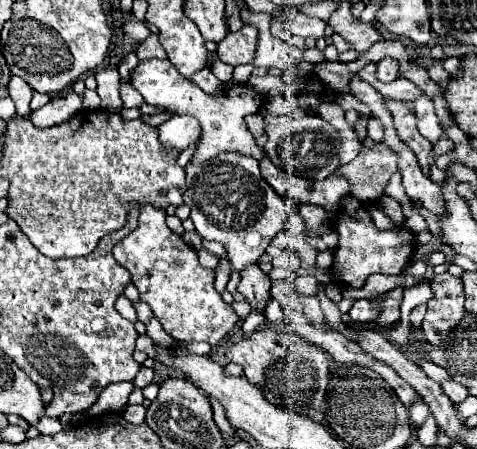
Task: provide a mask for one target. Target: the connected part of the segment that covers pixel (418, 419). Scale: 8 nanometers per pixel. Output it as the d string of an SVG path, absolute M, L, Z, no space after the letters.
M418 401L418 403L414 403L414 405L410 407L410 419L412 419L412 423L414 423L416 427L420 427L420 425L426 421L428 415L430 415L428 405L422 403L422 401Z

